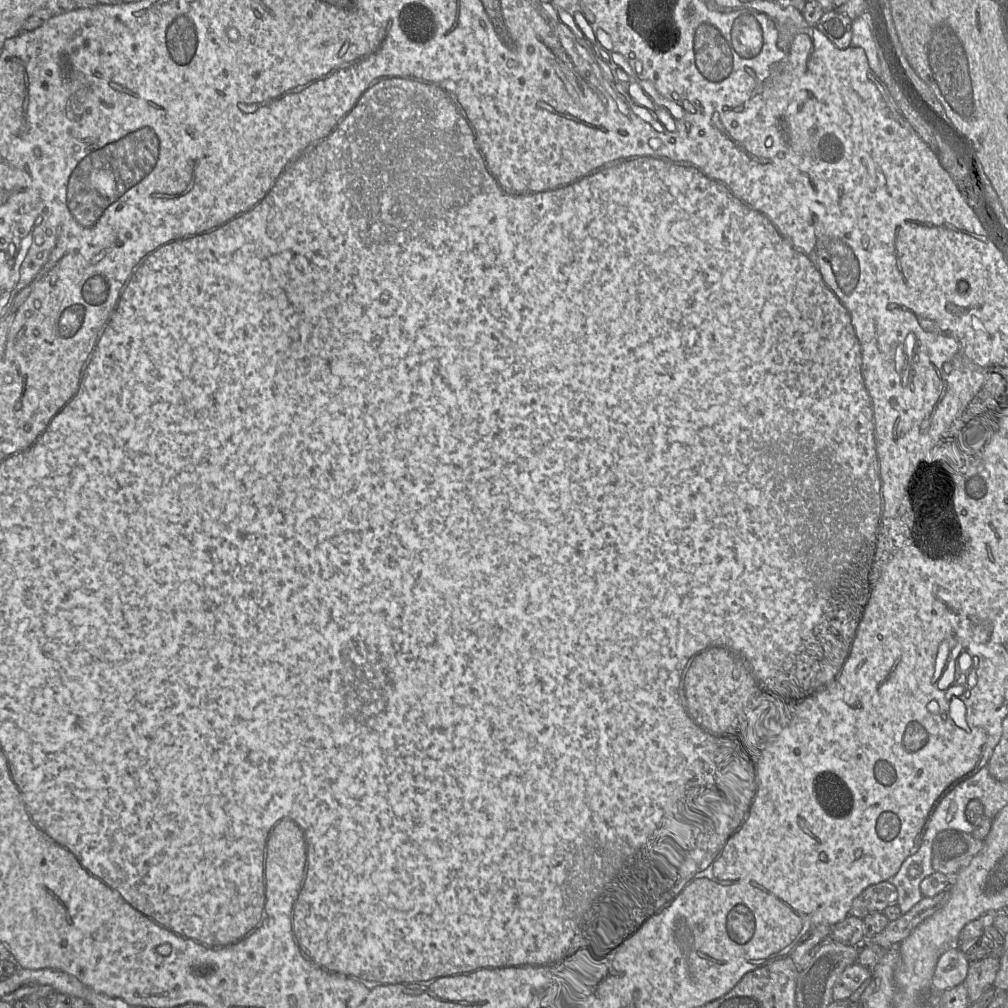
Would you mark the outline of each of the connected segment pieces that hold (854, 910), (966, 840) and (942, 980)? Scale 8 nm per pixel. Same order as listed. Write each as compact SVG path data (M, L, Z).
M888 880L870 885L852 903L850 915L863 919L872 912L882 912L897 902L896 887Z
M944 830L932 842L932 867L935 872L954 877L984 847L984 840L958 830Z
M952 947L938 959L931 981L931 988L937 992L964 983L970 962L958 947Z

